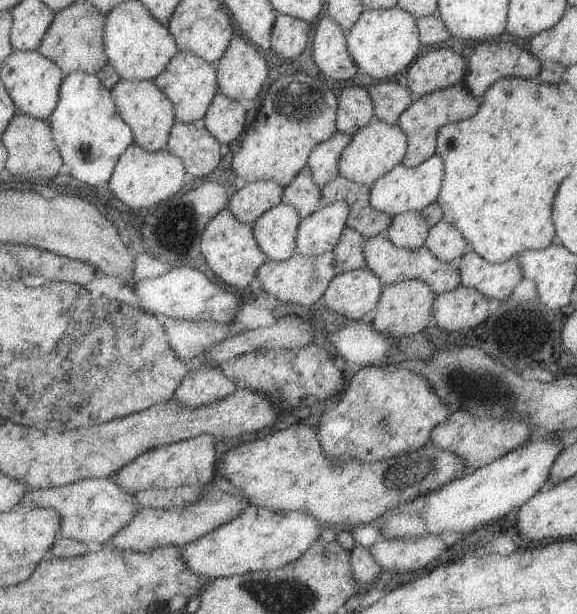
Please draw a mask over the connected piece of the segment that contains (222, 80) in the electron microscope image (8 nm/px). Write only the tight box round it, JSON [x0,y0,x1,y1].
[216,33,269,102]

